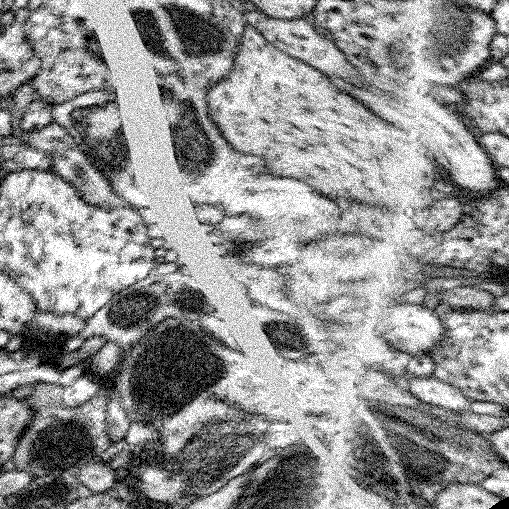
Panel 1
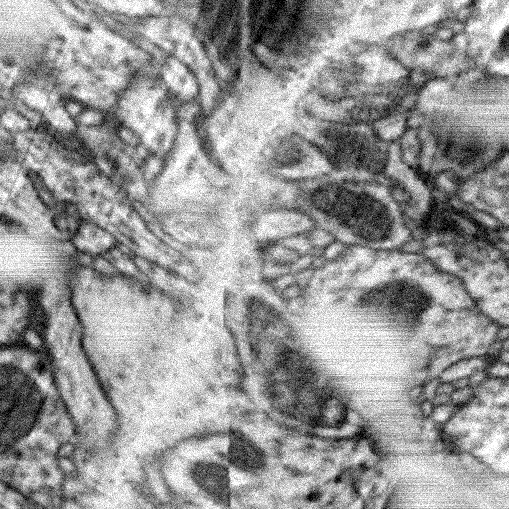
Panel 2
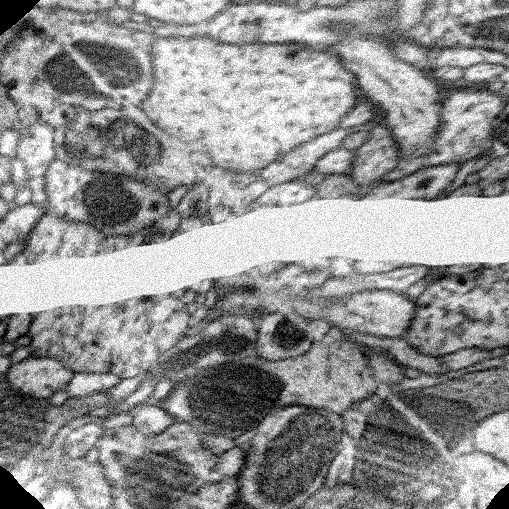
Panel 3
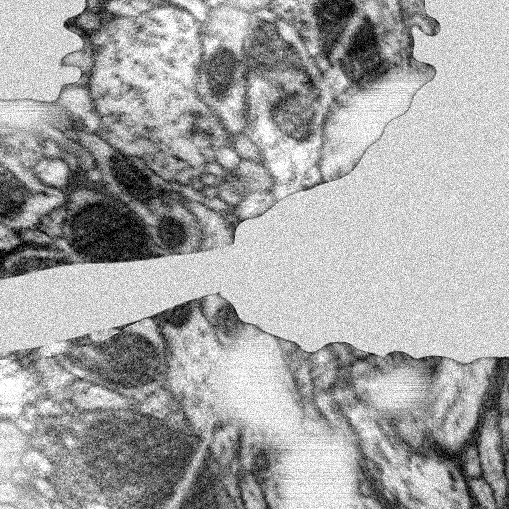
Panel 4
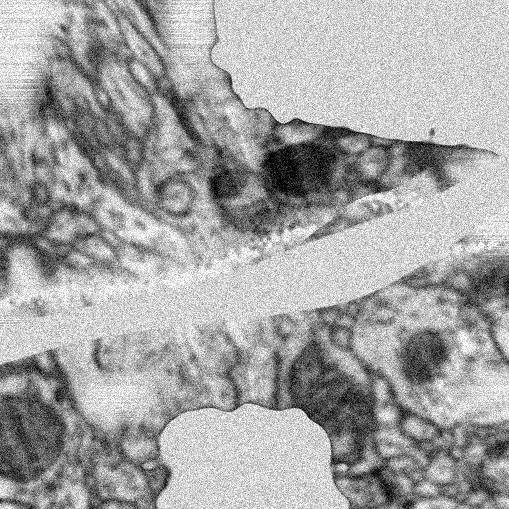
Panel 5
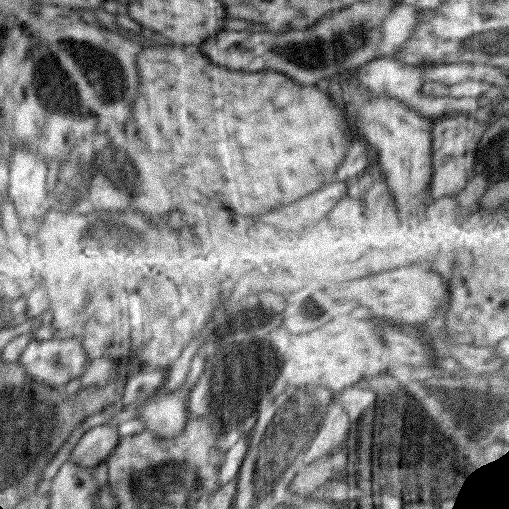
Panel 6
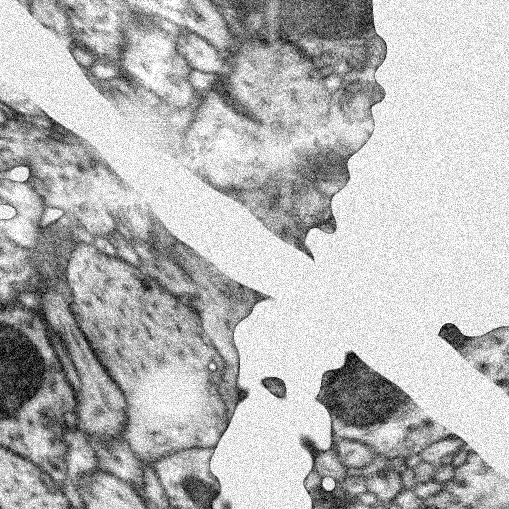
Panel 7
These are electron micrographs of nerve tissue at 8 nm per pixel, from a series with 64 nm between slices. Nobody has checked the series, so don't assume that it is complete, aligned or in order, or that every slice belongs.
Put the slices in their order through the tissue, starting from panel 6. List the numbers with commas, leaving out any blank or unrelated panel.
6, 3, 4, 1, 5, 2, 7

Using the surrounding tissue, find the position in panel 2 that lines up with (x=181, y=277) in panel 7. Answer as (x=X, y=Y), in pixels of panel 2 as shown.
(x=178, y=276)

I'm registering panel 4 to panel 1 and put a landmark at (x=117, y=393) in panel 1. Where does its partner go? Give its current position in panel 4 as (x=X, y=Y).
(x=71, y=207)

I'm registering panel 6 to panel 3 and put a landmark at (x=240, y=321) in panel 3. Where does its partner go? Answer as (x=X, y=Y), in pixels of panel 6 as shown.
(x=268, y=294)

